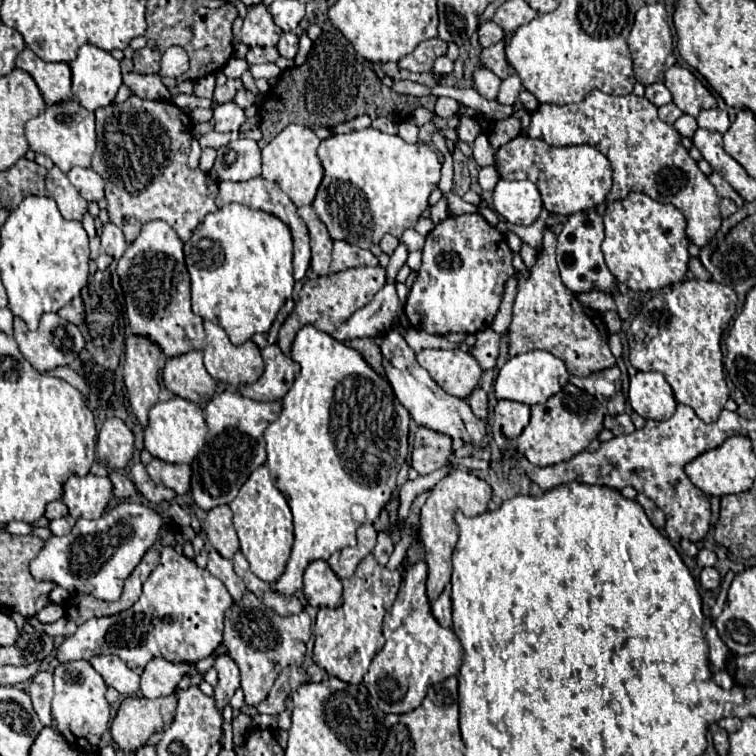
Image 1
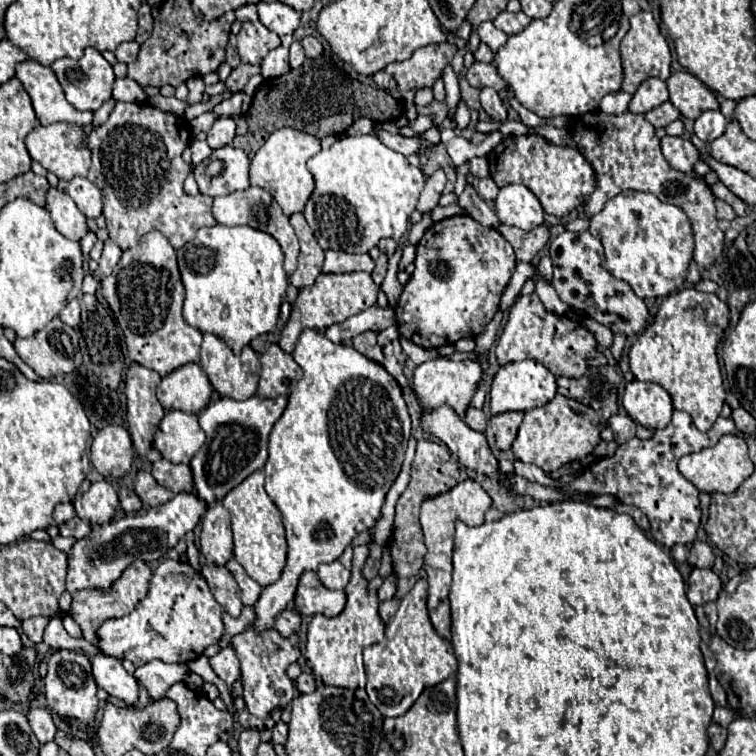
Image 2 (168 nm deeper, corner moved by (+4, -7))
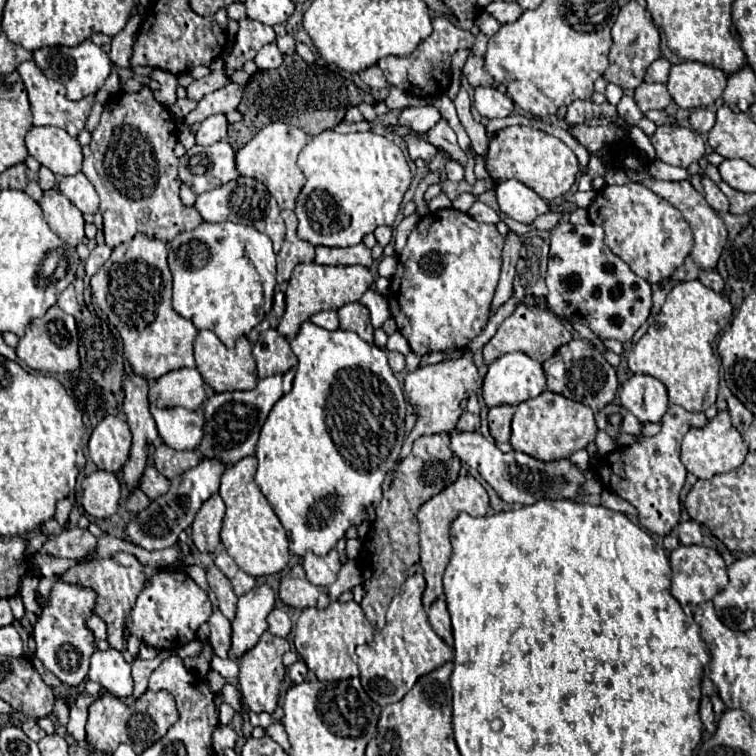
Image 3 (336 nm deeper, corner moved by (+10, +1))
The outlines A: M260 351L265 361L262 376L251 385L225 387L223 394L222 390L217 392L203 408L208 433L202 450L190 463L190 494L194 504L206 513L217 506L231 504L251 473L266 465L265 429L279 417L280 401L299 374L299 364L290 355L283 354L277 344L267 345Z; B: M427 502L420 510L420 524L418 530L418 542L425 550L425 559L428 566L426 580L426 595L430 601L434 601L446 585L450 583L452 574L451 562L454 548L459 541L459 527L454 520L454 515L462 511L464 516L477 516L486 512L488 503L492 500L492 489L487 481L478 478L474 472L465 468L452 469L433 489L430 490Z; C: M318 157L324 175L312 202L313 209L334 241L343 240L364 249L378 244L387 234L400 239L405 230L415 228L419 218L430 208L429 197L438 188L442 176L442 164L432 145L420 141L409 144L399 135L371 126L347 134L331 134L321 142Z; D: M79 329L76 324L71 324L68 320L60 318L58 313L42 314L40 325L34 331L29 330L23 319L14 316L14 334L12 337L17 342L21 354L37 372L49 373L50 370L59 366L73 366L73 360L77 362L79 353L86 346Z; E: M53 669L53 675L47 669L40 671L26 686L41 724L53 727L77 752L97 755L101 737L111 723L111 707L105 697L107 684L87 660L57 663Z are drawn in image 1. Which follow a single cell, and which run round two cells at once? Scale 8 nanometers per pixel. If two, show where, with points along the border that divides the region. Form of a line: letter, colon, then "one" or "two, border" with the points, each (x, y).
A: two, border (237, 388), (242, 395), (257, 401), (279, 401)
B: one
C: one
D: one
E: two, border (53, 674), (53, 695), (50, 703), (52, 726)

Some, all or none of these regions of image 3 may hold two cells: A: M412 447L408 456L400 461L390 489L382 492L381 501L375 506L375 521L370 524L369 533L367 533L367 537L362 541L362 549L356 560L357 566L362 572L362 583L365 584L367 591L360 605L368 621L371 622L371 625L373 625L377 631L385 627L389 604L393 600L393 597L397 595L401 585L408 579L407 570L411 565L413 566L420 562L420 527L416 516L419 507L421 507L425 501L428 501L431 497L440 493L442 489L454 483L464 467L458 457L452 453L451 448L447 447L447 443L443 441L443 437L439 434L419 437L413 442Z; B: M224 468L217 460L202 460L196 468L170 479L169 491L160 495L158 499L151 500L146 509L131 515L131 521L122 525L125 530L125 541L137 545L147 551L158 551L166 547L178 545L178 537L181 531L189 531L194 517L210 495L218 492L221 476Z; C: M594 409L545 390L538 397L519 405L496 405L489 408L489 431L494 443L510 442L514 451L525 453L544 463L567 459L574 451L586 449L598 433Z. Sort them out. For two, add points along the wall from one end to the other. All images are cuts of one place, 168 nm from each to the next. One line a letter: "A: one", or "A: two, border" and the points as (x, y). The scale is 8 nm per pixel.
A: one
B: one
C: two, border (514, 406), (511, 417), (510, 441)

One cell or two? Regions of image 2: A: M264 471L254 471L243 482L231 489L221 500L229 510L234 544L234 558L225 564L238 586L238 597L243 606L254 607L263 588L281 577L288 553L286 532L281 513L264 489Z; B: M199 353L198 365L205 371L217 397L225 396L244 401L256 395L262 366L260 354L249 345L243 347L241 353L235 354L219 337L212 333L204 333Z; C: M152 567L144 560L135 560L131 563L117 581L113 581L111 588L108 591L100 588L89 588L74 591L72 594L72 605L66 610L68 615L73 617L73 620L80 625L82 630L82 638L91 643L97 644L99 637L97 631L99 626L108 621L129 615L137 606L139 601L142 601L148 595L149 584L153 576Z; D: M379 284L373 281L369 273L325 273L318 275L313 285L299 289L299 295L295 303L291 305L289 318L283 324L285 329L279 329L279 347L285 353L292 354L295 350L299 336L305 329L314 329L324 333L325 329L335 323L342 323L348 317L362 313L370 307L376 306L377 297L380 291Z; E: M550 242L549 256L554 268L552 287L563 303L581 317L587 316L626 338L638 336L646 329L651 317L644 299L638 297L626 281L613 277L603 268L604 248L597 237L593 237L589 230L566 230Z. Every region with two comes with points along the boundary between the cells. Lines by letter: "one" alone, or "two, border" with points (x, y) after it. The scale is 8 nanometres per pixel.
A: two, border (233, 558), (247, 573), (262, 588)
B: one
C: one
D: one
E: one

